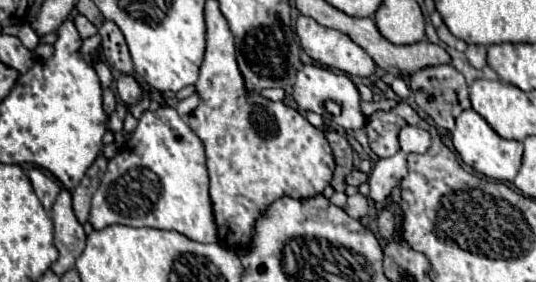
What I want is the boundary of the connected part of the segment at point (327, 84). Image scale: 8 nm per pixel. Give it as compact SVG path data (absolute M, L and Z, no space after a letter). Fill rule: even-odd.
M314 64L304 66L302 72L298 72L298 78L294 84L294 100L300 110L316 112L346 130L364 128L364 124L366 124L366 116L360 110L360 92L358 92L356 84L342 72L338 74L338 72L332 72L328 68L314 66Z

